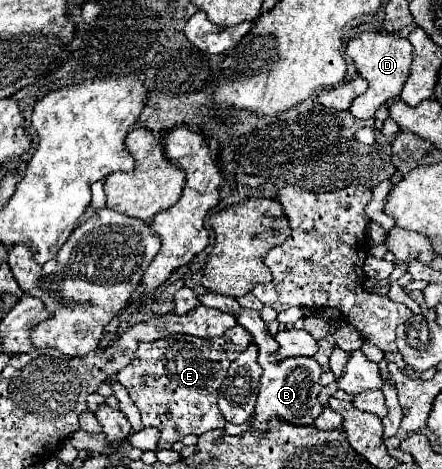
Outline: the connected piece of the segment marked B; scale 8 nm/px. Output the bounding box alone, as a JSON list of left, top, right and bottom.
[199,292,321,432]

